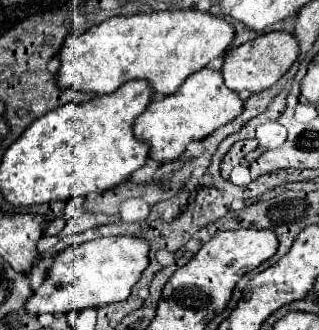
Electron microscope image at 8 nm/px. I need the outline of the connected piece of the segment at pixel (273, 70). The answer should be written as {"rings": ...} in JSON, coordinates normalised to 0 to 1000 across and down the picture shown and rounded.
{"rings":[[[881,94],[824,100],[824,106],[799,112],[793,124],[774,124],[755,142],[718,148],[705,161],[699,203],[693,203],[699,245],[737,282],[812,282],[824,270],[843,270],[918,197],[918,185],[931,179],[931,161],[937,161],[931,148],[937,148],[931,118],[906,100],[881,100]]]}

